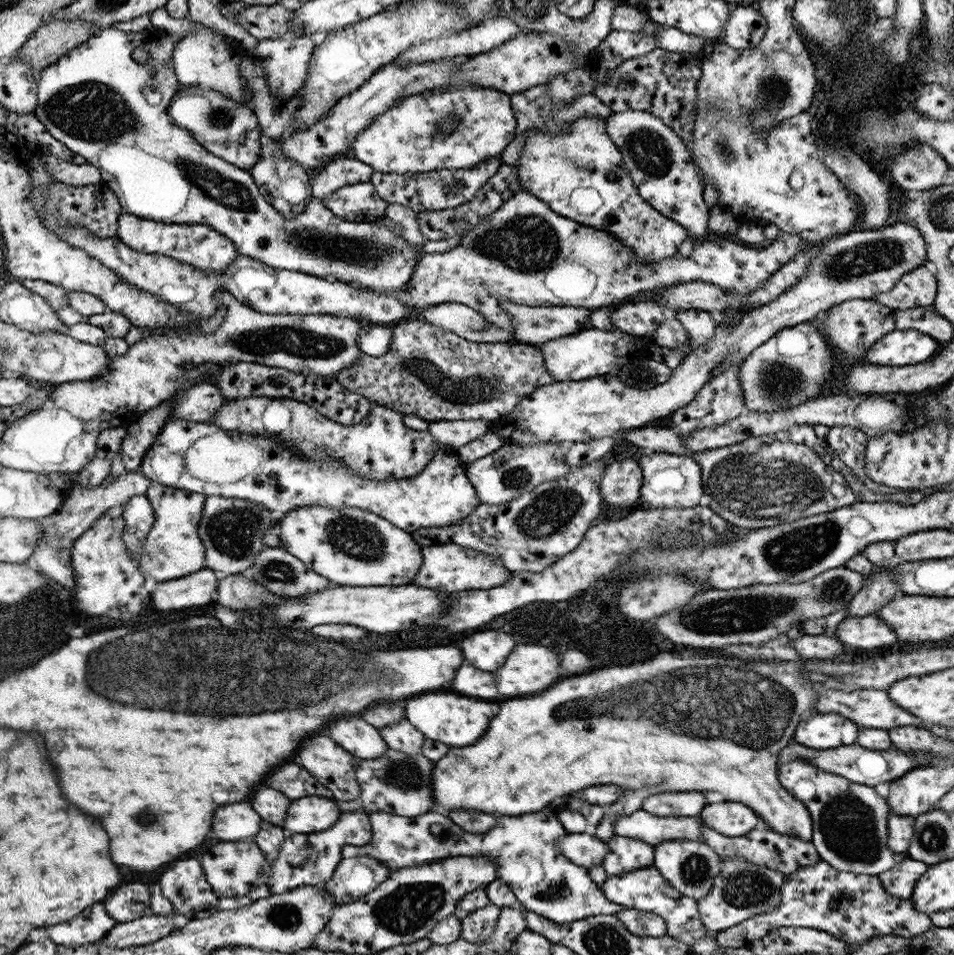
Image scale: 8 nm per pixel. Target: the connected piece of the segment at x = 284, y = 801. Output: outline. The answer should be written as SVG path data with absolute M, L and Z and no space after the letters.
M260 788L252 798L252 806L254 810L258 810L261 818L282 828L286 821L288 804L290 804L290 799L272 788Z

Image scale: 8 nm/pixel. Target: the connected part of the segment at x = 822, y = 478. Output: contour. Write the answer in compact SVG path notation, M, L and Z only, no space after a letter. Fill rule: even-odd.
M644 426L638 429L626 429L623 438L650 452L658 451L692 457L700 465L704 494L708 494L711 500L709 507L724 521L742 529L775 527L831 512L857 502L854 493L846 484L846 478L820 459L820 455L814 449L792 441L780 442L773 435L750 437L744 442L738 442L732 446L722 446L722 448L702 450L702 452L688 452L682 446L681 436L672 426Z

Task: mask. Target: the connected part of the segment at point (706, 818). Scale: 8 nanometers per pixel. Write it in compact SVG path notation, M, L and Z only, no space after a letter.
M724 801L707 804L699 818L724 836L744 836L756 828L759 816L740 802Z

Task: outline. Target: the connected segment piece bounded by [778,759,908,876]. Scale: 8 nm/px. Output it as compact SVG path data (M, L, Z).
M802 759L780 764L778 781L810 811L813 846L820 859L833 868L878 876L908 858L908 854L897 854L888 847L887 820L891 810L874 787L851 782Z

